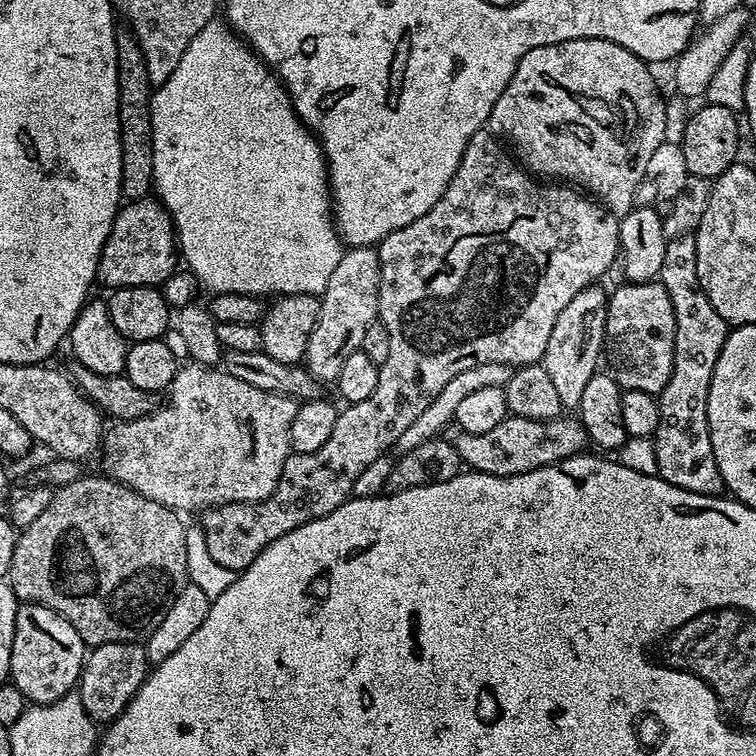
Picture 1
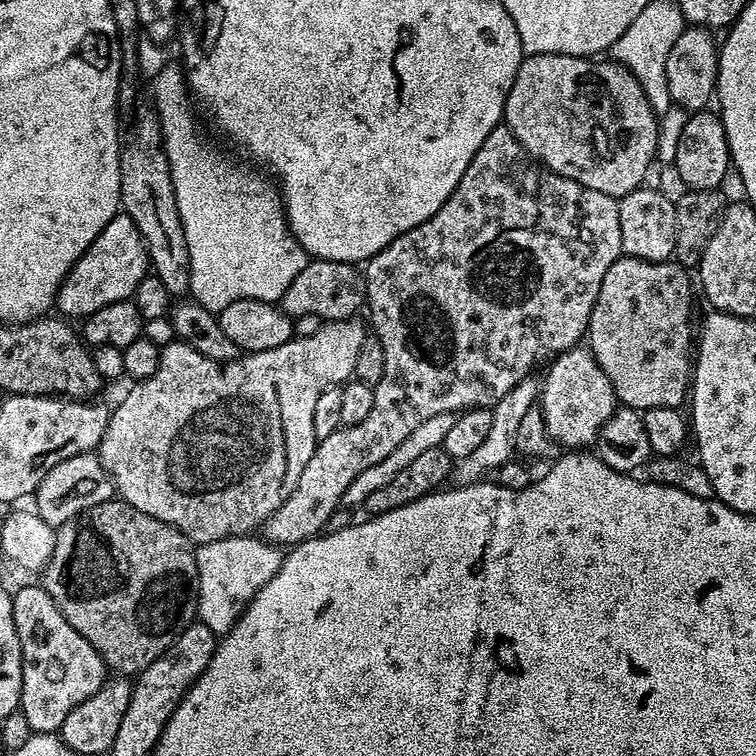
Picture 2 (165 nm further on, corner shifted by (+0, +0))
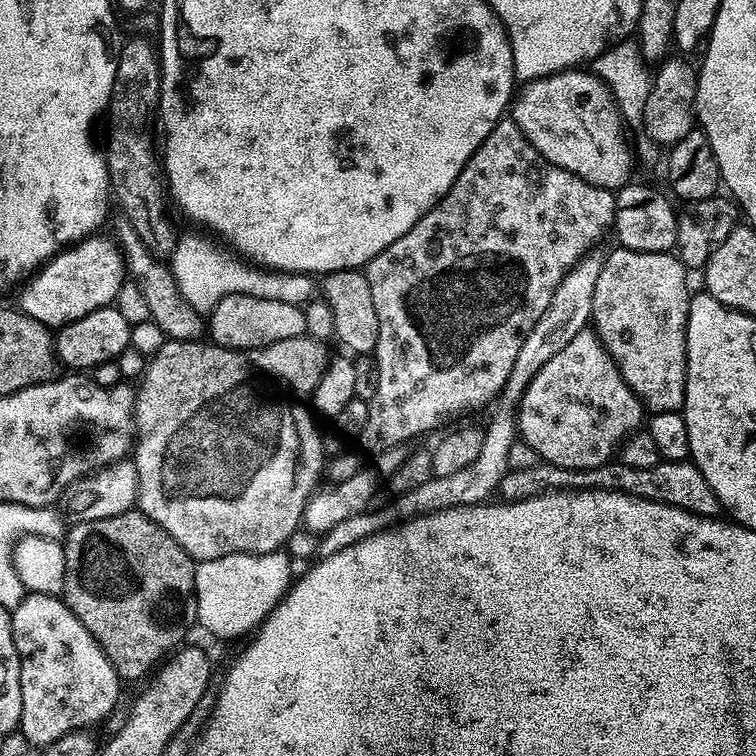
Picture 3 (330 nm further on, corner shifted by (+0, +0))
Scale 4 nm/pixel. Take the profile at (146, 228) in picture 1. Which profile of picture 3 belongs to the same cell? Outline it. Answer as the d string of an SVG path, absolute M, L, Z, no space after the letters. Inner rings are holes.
M93 234L57 252L21 290L20 311L56 330L78 318L86 318L86 314L94 310L109 307L124 284L126 269L119 247L108 240L103 240L100 234Z

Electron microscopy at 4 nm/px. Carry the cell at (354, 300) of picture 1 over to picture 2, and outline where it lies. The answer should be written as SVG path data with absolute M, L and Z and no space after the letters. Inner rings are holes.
M360 318L329 320L321 323L320 328L314 330L312 336L296 336L274 350L253 352L243 358L227 362L206 358L202 354L198 354L198 350L179 342L161 347L158 370L154 370L154 374L150 374L148 380L131 385L132 389L121 398L120 405L116 409L114 407L111 409L108 425L100 439L98 455L102 466L112 477L115 495L119 499L125 500L130 506L142 510L142 514L150 514L150 518L158 518L162 522L174 526L196 546L208 544L211 540L255 533L263 525L264 520L270 518L270 514L274 514L274 510L278 510L278 506L282 506L282 502L286 502L292 485L298 482L298 474L302 474L304 469L300 464L296 464L296 456L286 456L286 442L282 438L282 413L280 413L280 407L276 401L276 392L272 392L272 380L308 380L308 372L292 372L292 368L316 368L316 380L337 380L339 384L343 385L353 379L354 362L358 358L358 350L362 347L365 335L366 329L364 329Z

